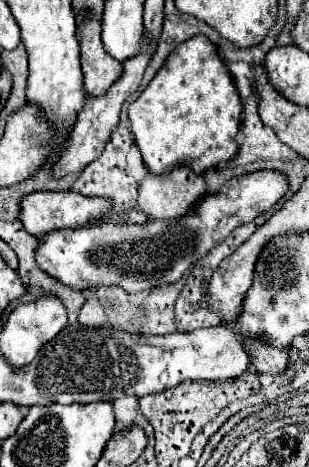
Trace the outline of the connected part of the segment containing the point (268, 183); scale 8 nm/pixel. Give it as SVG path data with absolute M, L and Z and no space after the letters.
M256 171L226 181L220 193L206 195L194 211L178 221L148 221L146 225L100 223L94 227L56 229L40 239L36 261L42 271L78 291L94 285L120 285L128 293L138 293L158 283L176 283L192 263L200 261L198 257L204 257L214 245L226 239L234 227L270 211L288 187L290 181L284 173Z

